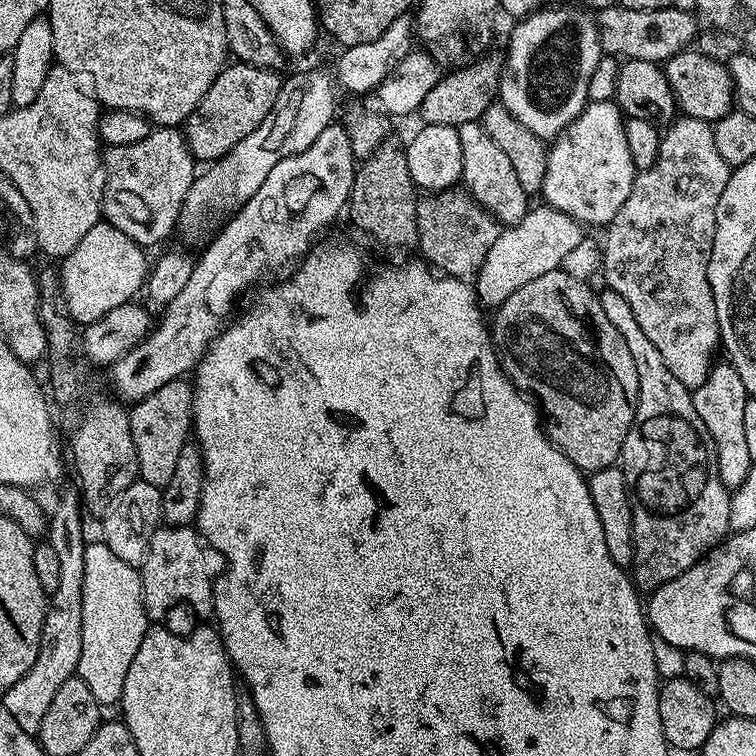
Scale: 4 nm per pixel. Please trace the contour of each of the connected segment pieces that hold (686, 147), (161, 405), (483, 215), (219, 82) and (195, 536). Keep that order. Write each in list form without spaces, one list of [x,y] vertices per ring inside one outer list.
[[[689,116],[672,120],[663,129],[658,158],[654,162],[654,166],[650,166],[650,170],[645,172],[636,173],[636,181],[630,190],[630,198],[626,198],[626,202],[622,202],[622,210],[618,210],[618,214],[614,214],[614,218],[606,225],[605,232],[608,233],[602,236],[602,277],[604,276],[605,280],[603,283],[618,294],[622,294],[622,298],[626,298],[626,302],[630,302],[630,310],[634,310],[634,318],[638,318],[638,326],[642,326],[646,338],[650,338],[650,342],[654,342],[658,354],[662,354],[662,362],[666,362],[666,366],[670,366],[670,374],[674,374],[674,378],[678,378],[678,382],[682,382],[682,386],[686,386],[689,390],[702,386],[702,382],[708,380],[708,375],[712,373],[714,367],[712,355],[715,354],[716,348],[718,352],[722,344],[718,314],[714,306],[714,294],[710,290],[710,282],[708,281],[708,263],[714,246],[718,198],[722,198],[722,190],[726,190],[729,171],[728,164],[722,162],[722,154],[718,154],[718,150],[714,146],[714,134],[712,133],[712,124],[709,121]]]
[[[187,379],[166,382],[149,397],[131,405],[130,434],[134,438],[134,450],[138,450],[139,479],[150,486],[163,490],[174,475],[174,465],[182,446],[189,443],[192,426],[192,397],[194,388]]]
[[[455,188],[423,195],[417,201],[416,230],[418,248],[431,267],[443,275],[467,279],[479,271],[502,226],[466,190]]]
[[[229,63],[214,78],[210,90],[198,102],[187,120],[182,125],[188,149],[200,162],[221,160],[227,152],[231,152],[246,134],[254,134],[262,122],[266,122],[274,110],[274,102],[278,102],[282,76],[279,71],[270,68],[259,68],[253,64]]]
[[[161,526],[150,538],[146,558],[139,565],[144,609],[149,621],[160,622],[175,604],[189,604],[200,616],[213,615],[212,591],[226,565],[224,555],[207,543],[195,527]]]

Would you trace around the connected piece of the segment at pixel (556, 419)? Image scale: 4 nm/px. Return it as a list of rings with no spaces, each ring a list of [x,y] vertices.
[[[563,270],[542,274],[542,278],[534,278],[534,282],[526,282],[526,286],[514,290],[514,294],[505,298],[500,307],[495,309],[496,321],[491,321],[490,324],[492,342],[497,349],[502,350],[502,363],[509,380],[517,388],[535,397],[538,401],[539,411],[542,413],[542,427],[548,433],[549,440],[585,474],[613,467],[620,460],[620,451],[626,442],[626,434],[634,422],[634,414],[638,406],[638,366],[634,366],[634,357],[630,354],[630,346],[626,346],[626,338],[622,338],[622,334],[618,334],[614,322],[610,322],[610,318],[606,318],[606,310],[602,310],[599,295],[595,291],[592,293],[588,287],[589,285],[585,281],[574,278],[569,272]]]

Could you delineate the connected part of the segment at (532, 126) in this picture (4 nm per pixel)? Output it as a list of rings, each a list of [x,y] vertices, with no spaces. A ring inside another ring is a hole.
[[[564,4],[561,8],[549,6],[538,12],[530,12],[517,24],[520,25],[513,30],[512,37],[508,40],[498,100],[506,106],[506,110],[510,110],[510,114],[514,114],[514,118],[518,118],[518,122],[522,122],[522,126],[526,126],[526,130],[534,130],[538,138],[551,142],[561,132],[565,132],[590,103],[590,78],[602,59],[596,17],[584,6],[571,8],[570,5]]]

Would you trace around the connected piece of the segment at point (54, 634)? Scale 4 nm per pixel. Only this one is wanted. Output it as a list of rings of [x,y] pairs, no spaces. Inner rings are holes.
[[[75,495],[64,496],[50,512],[50,527],[46,533],[47,543],[51,544],[60,563],[60,581],[58,590],[51,593],[46,604],[44,625],[40,635],[38,658],[30,670],[10,690],[2,694],[2,703],[10,710],[10,718],[22,726],[22,730],[39,733],[42,718],[54,698],[54,693],[71,676],[76,675],[78,658],[82,658],[82,578],[86,566],[84,546],[84,524],[80,521],[82,508]]]

